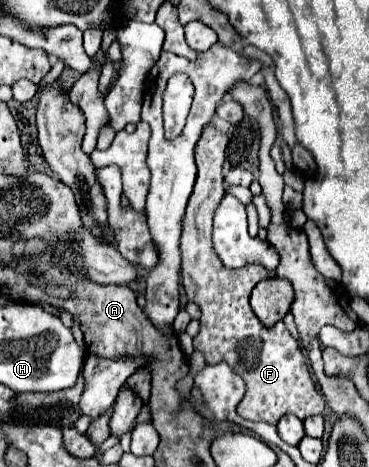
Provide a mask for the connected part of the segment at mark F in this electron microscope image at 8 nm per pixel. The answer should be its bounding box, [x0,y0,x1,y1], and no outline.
[182,123,326,425]

